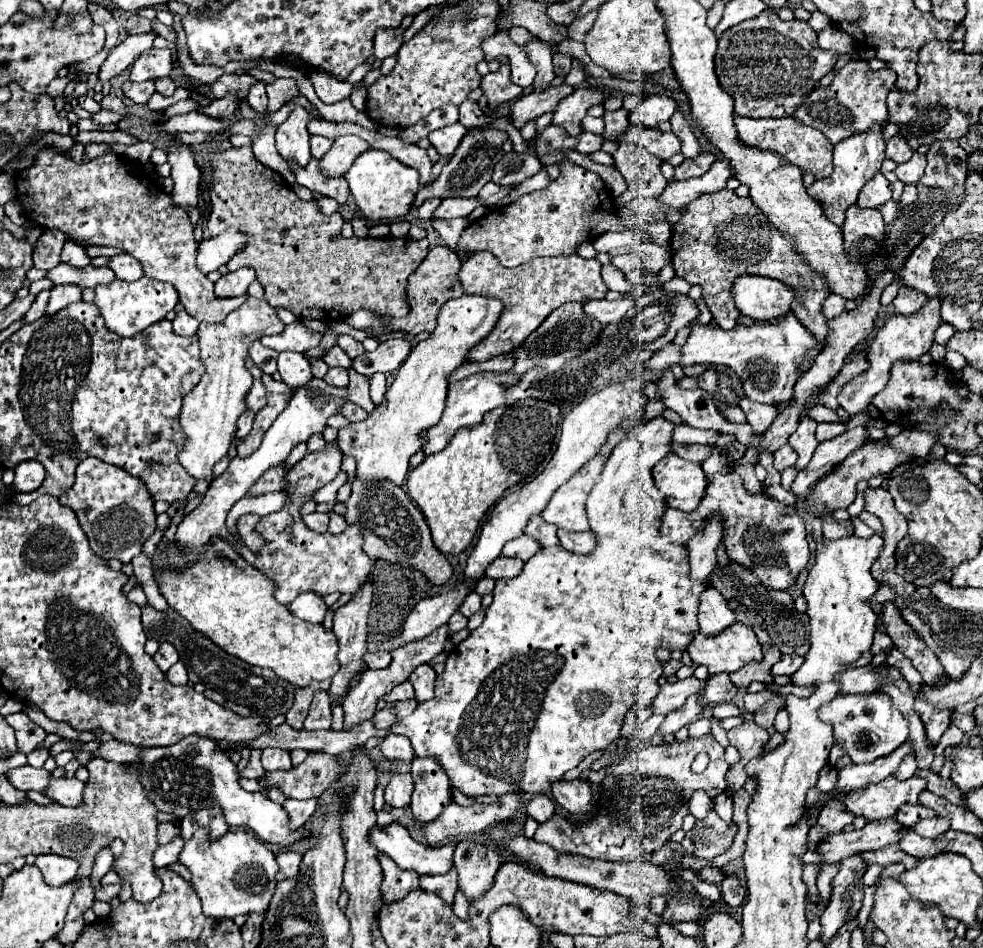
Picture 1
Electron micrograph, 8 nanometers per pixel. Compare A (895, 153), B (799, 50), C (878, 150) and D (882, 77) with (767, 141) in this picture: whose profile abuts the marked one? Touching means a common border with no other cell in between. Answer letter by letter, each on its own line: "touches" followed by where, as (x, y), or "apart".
A: apart
B: touches (763, 117)
C: touches (832, 165)
D: touches (815, 129)

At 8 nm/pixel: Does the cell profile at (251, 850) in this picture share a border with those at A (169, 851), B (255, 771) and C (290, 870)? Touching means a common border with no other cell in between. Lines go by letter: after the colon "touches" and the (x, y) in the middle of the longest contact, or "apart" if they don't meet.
A: touches (181, 852)
B: apart
C: touches (278, 868)

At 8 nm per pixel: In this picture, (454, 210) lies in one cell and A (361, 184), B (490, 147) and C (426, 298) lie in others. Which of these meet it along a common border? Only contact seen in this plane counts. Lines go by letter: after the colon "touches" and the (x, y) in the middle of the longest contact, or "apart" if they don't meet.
A: apart
B: touches (459, 196)
C: apart

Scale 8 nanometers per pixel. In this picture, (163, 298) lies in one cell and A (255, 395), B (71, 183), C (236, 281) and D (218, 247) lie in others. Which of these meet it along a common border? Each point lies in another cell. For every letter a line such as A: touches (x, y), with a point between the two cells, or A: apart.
A: apart
B: touches (165, 282)
C: apart
D: apart

